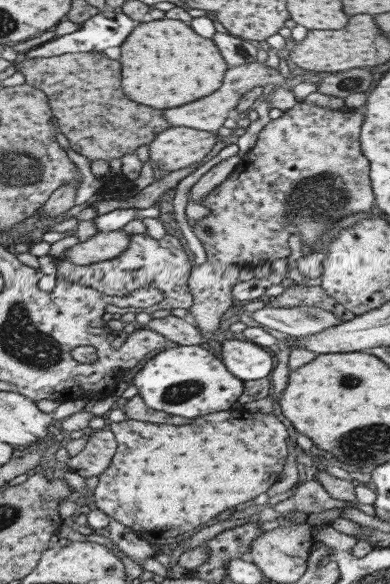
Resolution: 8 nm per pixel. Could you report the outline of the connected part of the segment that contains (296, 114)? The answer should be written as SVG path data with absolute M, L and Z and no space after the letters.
M297 102L290 111L284 111L284 114L276 120L272 120L258 135L258 141L256 145L245 158L237 164L237 167L233 170L233 174L226 178L226 181L222 182L222 185L210 192L202 202L204 206L207 206L212 210L212 213L204 219L193 221L192 227L194 234L199 238L200 242L206 249L206 255L208 257L207 262L214 264L220 264L227 266L228 264L241 264L248 268L255 268L256 266L263 265L266 262L272 260L287 258L291 254L288 238L294 233L299 233L302 236L302 251L305 253L314 252L313 246L316 244L316 240L320 238L320 235L324 234L326 230L332 228L332 223L340 218L344 218L350 214L357 212L368 212L372 206L374 206L374 192L372 192L372 186L370 186L370 176L368 176L368 160L362 156L362 150L360 150L360 126L362 126L362 120L364 116L358 114L358 110L353 112L342 112L341 108L326 108L325 106L314 106L306 104L305 102Z

